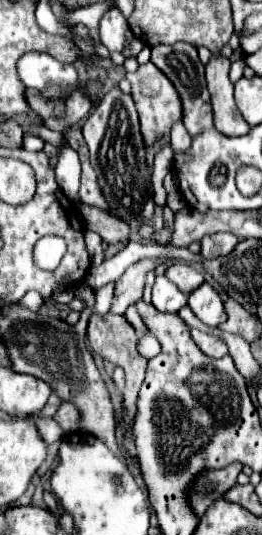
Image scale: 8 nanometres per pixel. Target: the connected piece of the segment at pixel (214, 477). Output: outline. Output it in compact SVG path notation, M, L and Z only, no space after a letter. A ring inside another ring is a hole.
M233 462L225 468L203 470L201 474L197 474L197 478L191 482L191 486L187 490L187 502L193 510L193 514L201 518L213 502L217 502L229 488L233 488L241 468L243 468L243 464Z

